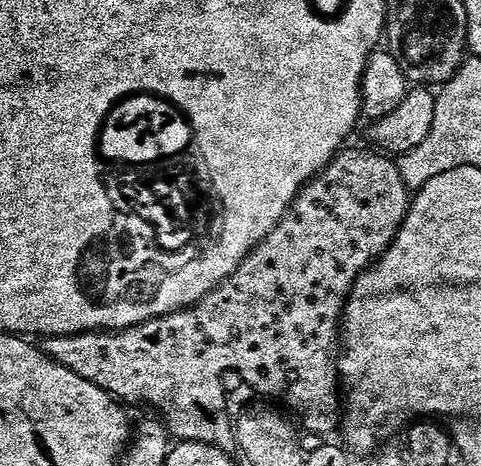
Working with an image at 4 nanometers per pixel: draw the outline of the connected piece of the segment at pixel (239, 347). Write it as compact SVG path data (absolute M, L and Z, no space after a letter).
M343 149L335 155L332 162L322 170L316 178L311 179L302 192L294 198L294 203L287 210L284 218L274 226L272 233L264 237L244 257L244 261L237 269L224 280L212 293L208 293L196 305L185 307L182 311L173 311L170 315L165 315L159 319L149 319L135 327L129 327L123 331L82 331L78 335L51 335L45 340L44 350L50 359L54 359L64 369L72 369L76 377L84 377L84 381L92 381L100 389L104 389L109 395L114 396L119 401L130 403L147 403L150 407L155 407L157 414L166 425L166 430L170 432L175 440L184 443L212 443L215 447L225 448L226 435L222 431L194 431L194 415L218 415L222 411L222 374L226 371L239 371L244 377L248 377L248 383L256 387L260 395L282 401L290 407L302 419L301 426L305 427L314 435L330 435L334 430L339 430L342 415L342 399L340 396L340 380L337 368L337 351L340 347L340 324L342 313L346 309L346 301L350 297L350 290L354 287L354 282L369 269L392 245L392 241L400 233L404 217L408 213L412 202L412 192L404 185L404 177L400 177L400 169L393 158L372 151L350 151Z

